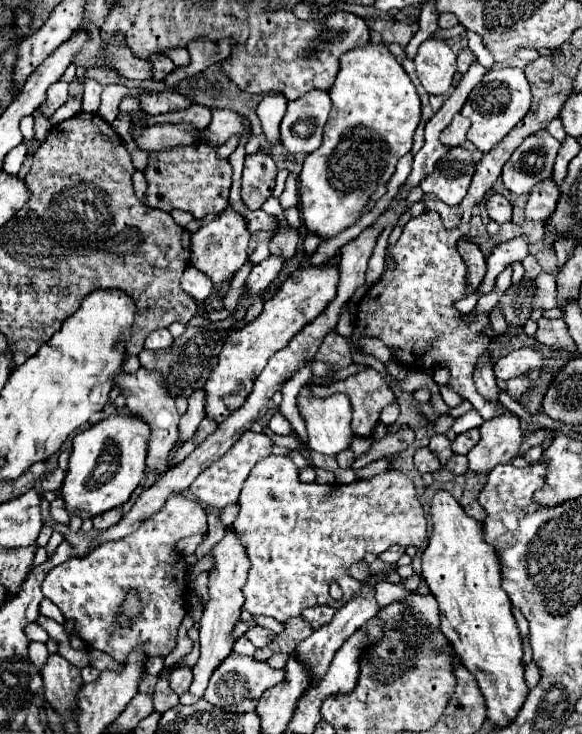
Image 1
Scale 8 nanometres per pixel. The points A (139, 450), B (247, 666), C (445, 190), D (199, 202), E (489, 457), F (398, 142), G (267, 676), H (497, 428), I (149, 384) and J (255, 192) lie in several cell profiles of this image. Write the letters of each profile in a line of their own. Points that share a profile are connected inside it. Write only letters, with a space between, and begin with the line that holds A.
A
B G
C
D
E H
F
I
J

